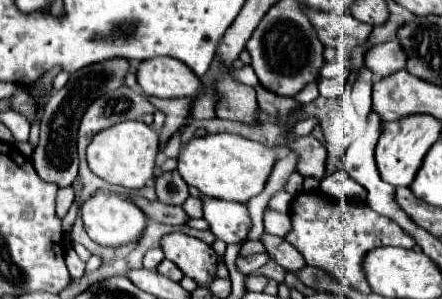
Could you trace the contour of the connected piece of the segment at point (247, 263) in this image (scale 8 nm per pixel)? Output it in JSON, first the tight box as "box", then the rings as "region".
{"box":[235,253,269,275],"region":[[[263,253],[263,255],[251,255],[251,257],[237,257],[235,259],[235,265],[237,265],[237,269],[239,269],[239,273],[243,273],[243,275],[251,275],[251,273],[255,273],[261,265],[265,265],[269,261],[269,255],[267,253]]]}

